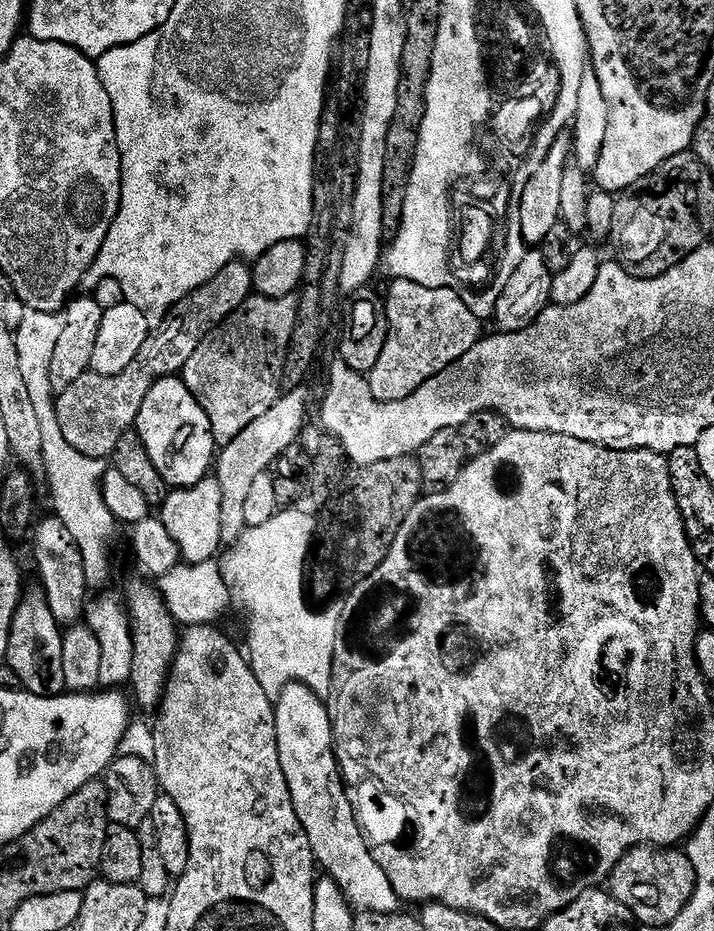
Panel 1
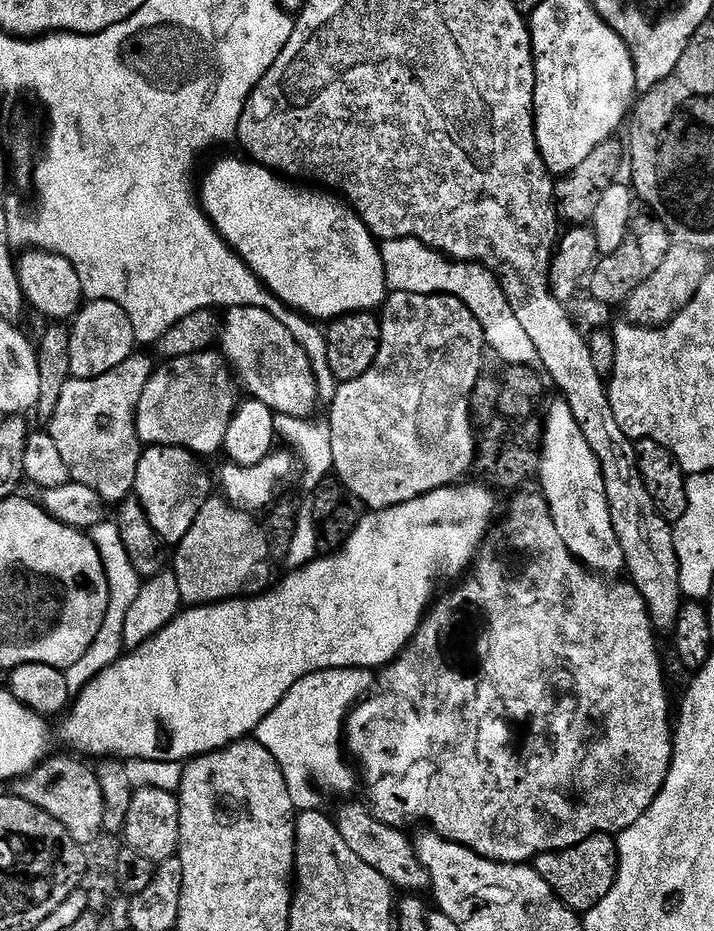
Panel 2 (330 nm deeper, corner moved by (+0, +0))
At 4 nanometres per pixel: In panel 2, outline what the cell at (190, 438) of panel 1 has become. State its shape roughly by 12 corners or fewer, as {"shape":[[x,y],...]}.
{"shape":[[153,444],[134,495],[165,545],[213,495],[201,457]]}

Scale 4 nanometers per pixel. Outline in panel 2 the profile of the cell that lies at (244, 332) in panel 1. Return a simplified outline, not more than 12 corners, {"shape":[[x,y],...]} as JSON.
{"shape":[[219,351],[157,367],[141,445],[219,453],[238,407]]}

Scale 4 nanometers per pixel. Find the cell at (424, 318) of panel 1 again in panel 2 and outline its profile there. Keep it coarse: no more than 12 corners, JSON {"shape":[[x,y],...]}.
{"shape":[[392,292],[380,353],[330,397],[365,509],[463,481],[484,331]]}

